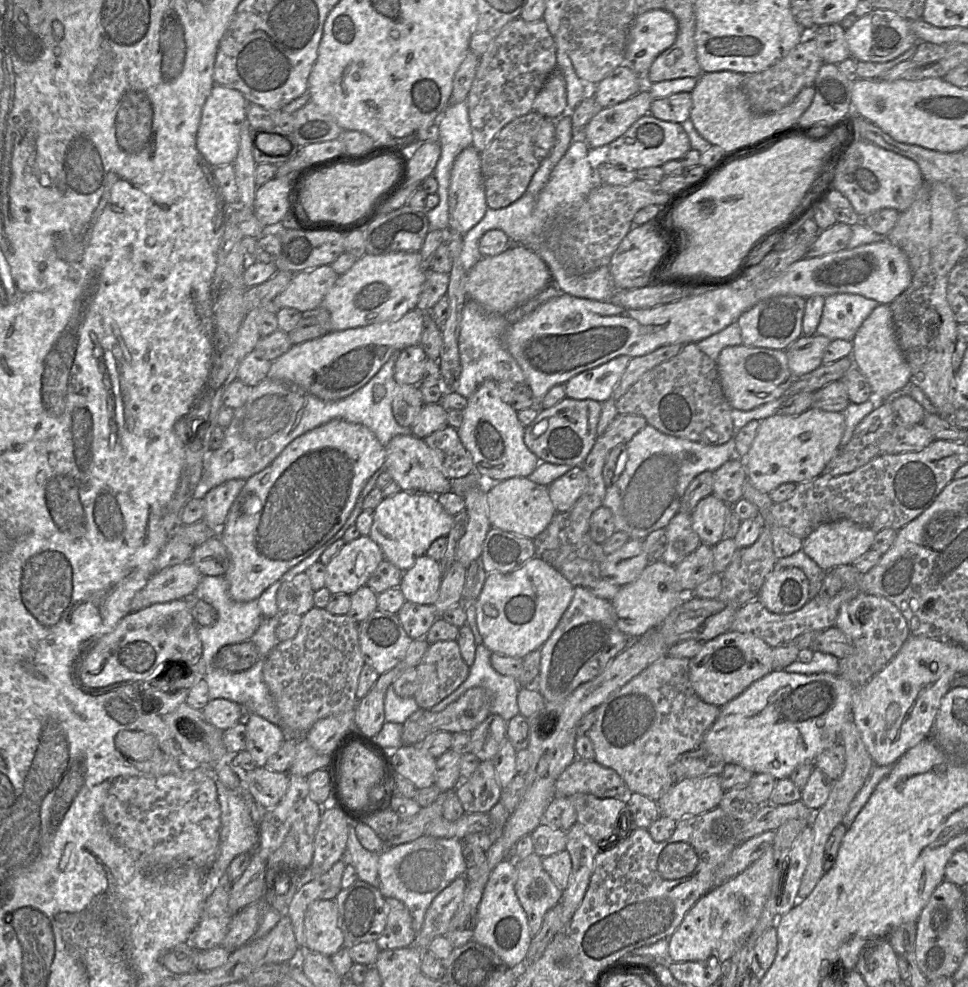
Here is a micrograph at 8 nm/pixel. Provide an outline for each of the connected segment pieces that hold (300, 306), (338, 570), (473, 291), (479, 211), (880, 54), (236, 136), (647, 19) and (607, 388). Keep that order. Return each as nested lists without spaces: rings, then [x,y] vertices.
[[[330,265],[294,273],[289,285],[274,298],[273,303],[276,308],[291,307],[302,313],[313,312],[338,277]]]
[[[369,536],[346,543],[326,565],[325,586],[331,594],[352,595],[367,582],[384,560],[379,545]]]
[[[510,245],[496,256],[483,256],[466,273],[466,294],[486,311],[505,314],[534,298],[552,283],[547,264],[533,250],[523,245]]]
[[[472,145],[455,159],[449,187],[449,228],[465,235],[485,215],[486,202],[481,172],[481,152]]]
[[[874,9],[859,17],[851,27],[845,30],[845,39],[852,58],[856,61],[875,63],[891,61],[920,42],[911,30],[908,19],[886,9]]]
[[[214,84],[207,97],[196,136],[196,147],[212,166],[223,166],[234,162],[240,142],[241,127],[246,119],[248,101],[236,89]]]
[[[653,9],[637,14],[628,33],[624,64],[646,83],[651,64],[675,42],[677,33],[678,22],[666,10]]]
[[[626,355],[618,356],[572,377],[565,383],[566,398],[606,402],[612,397],[612,392],[630,360],[631,357]]]

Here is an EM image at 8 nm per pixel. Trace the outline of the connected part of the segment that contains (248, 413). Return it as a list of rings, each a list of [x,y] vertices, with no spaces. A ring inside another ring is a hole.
[[[398,353],[393,354],[361,389],[336,401],[321,400],[291,383],[275,379],[266,378],[252,387],[246,403],[234,410],[230,425],[224,429],[221,447],[208,453],[195,498],[203,499],[209,490],[228,480],[249,479],[268,467],[297,437],[334,419],[366,426],[385,448],[395,436],[412,435],[412,430],[400,426],[392,413],[392,402],[398,386],[394,379],[397,357]],[[375,385],[383,385],[386,389],[385,397],[378,403],[374,402],[372,395]]]

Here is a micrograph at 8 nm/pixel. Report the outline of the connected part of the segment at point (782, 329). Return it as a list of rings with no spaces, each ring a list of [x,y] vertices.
[[[795,295],[776,296],[760,301],[737,320],[742,344],[747,347],[786,350],[802,334],[806,299]]]

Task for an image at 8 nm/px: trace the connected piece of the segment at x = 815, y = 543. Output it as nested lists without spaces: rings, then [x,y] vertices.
[[[847,519],[821,524],[803,539],[802,551],[824,571],[852,565],[867,553],[876,533]]]

